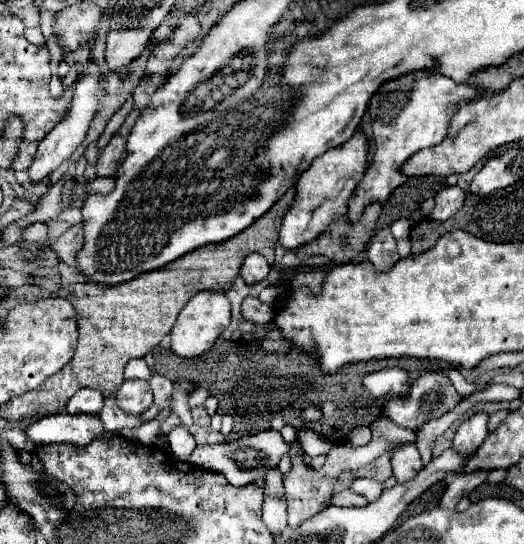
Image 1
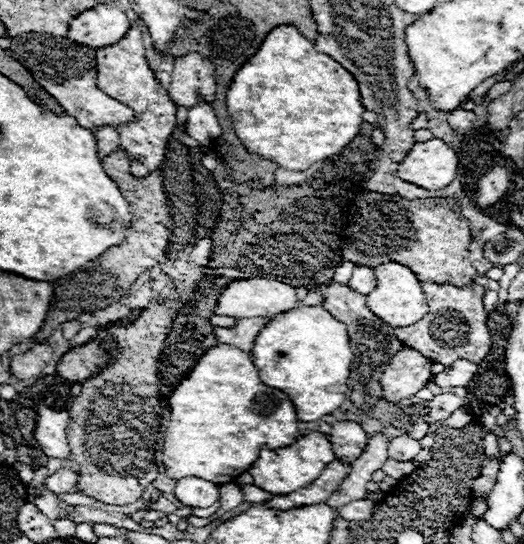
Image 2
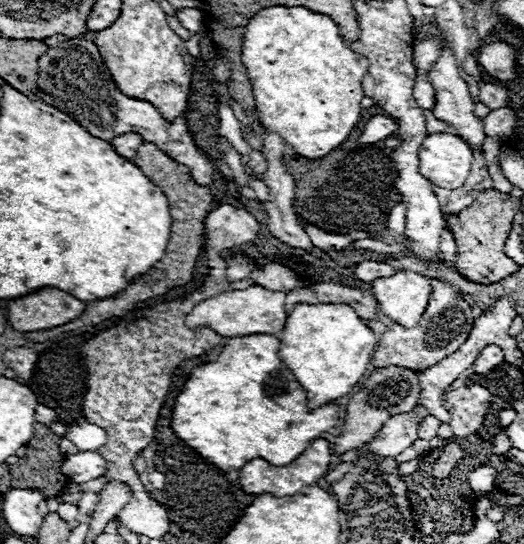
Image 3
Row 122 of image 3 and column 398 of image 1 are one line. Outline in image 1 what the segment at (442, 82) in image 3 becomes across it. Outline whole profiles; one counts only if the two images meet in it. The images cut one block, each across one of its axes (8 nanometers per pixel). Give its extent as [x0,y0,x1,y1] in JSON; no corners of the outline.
[392,444,422,482]

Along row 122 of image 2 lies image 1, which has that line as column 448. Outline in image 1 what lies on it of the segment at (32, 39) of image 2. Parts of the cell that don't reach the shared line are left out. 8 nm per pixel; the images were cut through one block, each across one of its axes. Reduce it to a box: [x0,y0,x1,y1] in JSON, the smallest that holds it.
[346,72,478,222]

